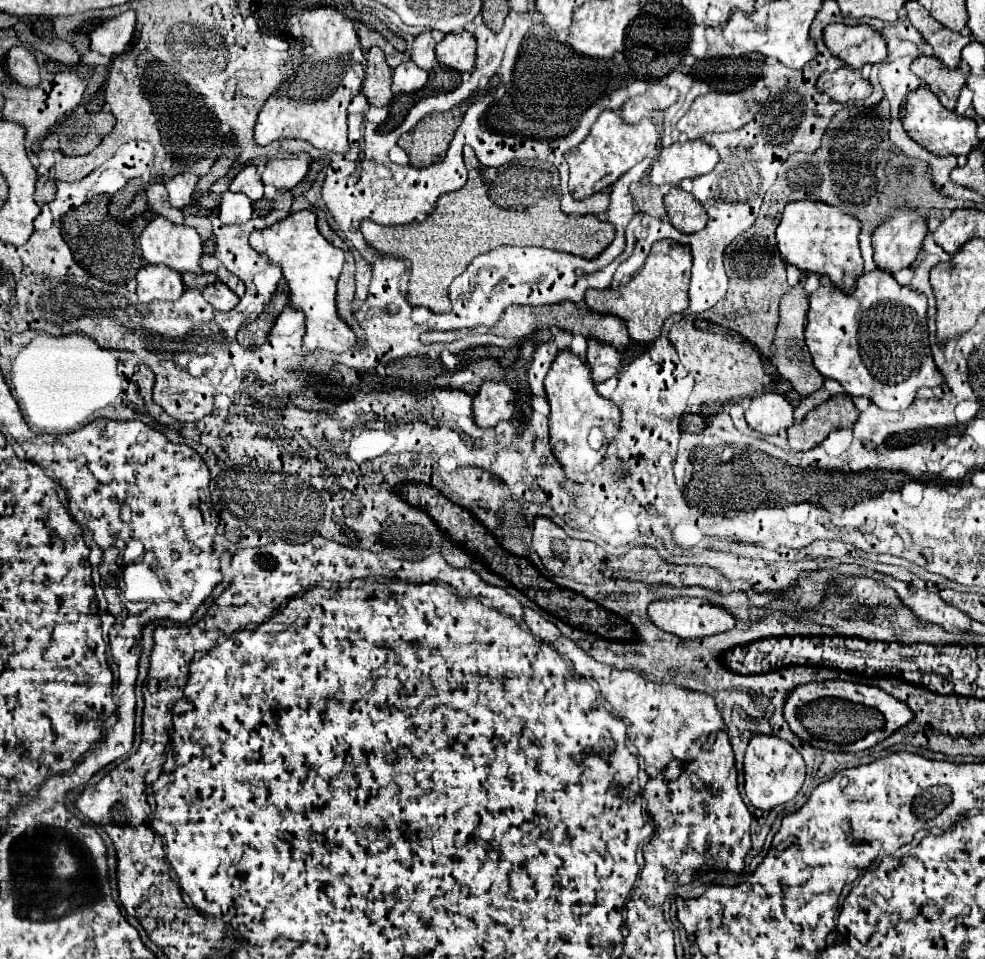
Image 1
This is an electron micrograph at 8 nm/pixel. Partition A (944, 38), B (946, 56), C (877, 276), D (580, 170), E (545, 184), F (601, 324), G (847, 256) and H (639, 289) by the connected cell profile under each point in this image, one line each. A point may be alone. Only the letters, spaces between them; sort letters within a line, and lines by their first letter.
A B
C
D
E
F
G
H

